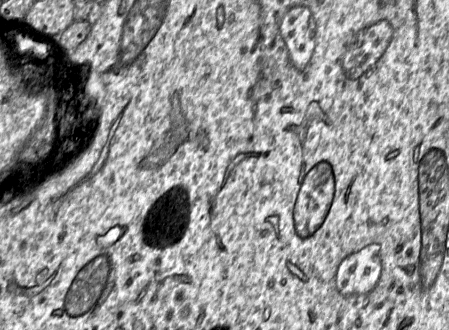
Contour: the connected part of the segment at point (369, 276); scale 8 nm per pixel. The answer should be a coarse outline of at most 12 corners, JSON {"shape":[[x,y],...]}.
{"shape":[[377,246],[347,256],[341,293],[363,294],[381,273]]}

